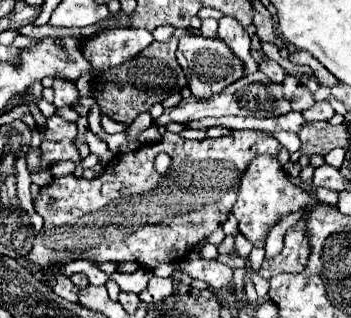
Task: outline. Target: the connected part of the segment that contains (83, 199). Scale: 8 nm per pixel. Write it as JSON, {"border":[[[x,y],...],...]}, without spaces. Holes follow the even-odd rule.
{"border":[[[234,130],[234,132],[232,132],[230,136],[226,136],[226,138],[214,138],[214,140],[208,138],[208,140],[202,140],[202,142],[198,142],[198,140],[182,140],[182,138],[180,138],[178,134],[174,134],[174,132],[164,132],[162,140],[156,142],[156,144],[140,146],[140,148],[134,150],[134,152],[126,152],[126,154],[114,156],[114,158],[110,160],[110,164],[106,166],[106,170],[104,170],[100,176],[96,176],[94,180],[86,180],[86,178],[80,178],[80,180],[78,180],[78,178],[74,178],[72,174],[70,174],[70,176],[62,176],[62,178],[54,178],[54,182],[52,182],[50,186],[42,188],[40,200],[36,202],[36,212],[42,214],[42,218],[44,218],[44,228],[42,228],[40,236],[34,240],[34,248],[32,248],[32,252],[28,254],[28,260],[32,260],[36,266],[42,266],[42,268],[44,268],[44,266],[52,266],[52,264],[68,264],[68,262],[80,260],[80,258],[82,258],[82,260],[90,260],[90,262],[94,262],[94,264],[100,264],[100,262],[136,262],[136,264],[140,264],[140,266],[144,266],[144,268],[146,268],[146,266],[148,266],[148,268],[156,268],[156,266],[162,264],[162,262],[176,262],[176,260],[184,258],[186,252],[188,252],[200,238],[208,236],[210,232],[214,232],[216,228],[220,228],[220,226],[228,220],[228,214],[230,214],[230,210],[232,210],[232,206],[234,206],[234,202],[236,202],[240,176],[244,174],[248,162],[250,162],[254,156],[258,156],[258,154],[272,154],[272,156],[276,156],[278,150],[280,150],[280,142],[278,142],[276,138],[272,138],[270,134],[260,132],[260,130]],[[158,152],[166,152],[166,154],[172,158],[170,168],[168,168],[166,174],[158,174],[156,168],[154,168],[154,158],[156,158]]]}

